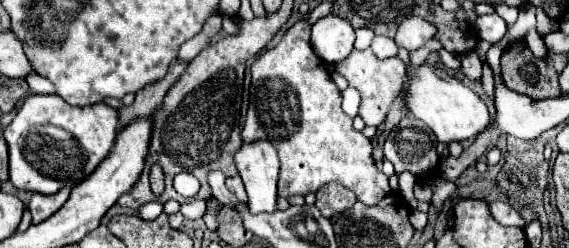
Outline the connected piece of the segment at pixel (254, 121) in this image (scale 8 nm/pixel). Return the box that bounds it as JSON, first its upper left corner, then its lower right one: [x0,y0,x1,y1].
[241,19,391,205]

